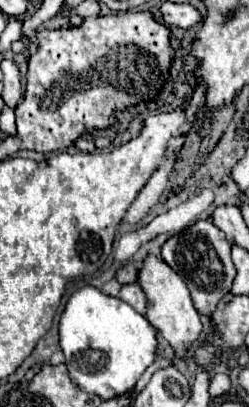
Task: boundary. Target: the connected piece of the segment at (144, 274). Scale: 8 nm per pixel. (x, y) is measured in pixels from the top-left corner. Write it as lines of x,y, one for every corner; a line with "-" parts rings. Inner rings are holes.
148,255
144,261
144,267
138,271
138,283
146,293
148,299
148,313
146,319
162,333
162,337
172,345
174,353
178,359
188,359
190,357
190,349
194,347
194,341
200,339
202,335
202,321
198,311
192,305
190,299
190,291
186,287
186,283
176,275
176,271
172,267
168,267
162,259

